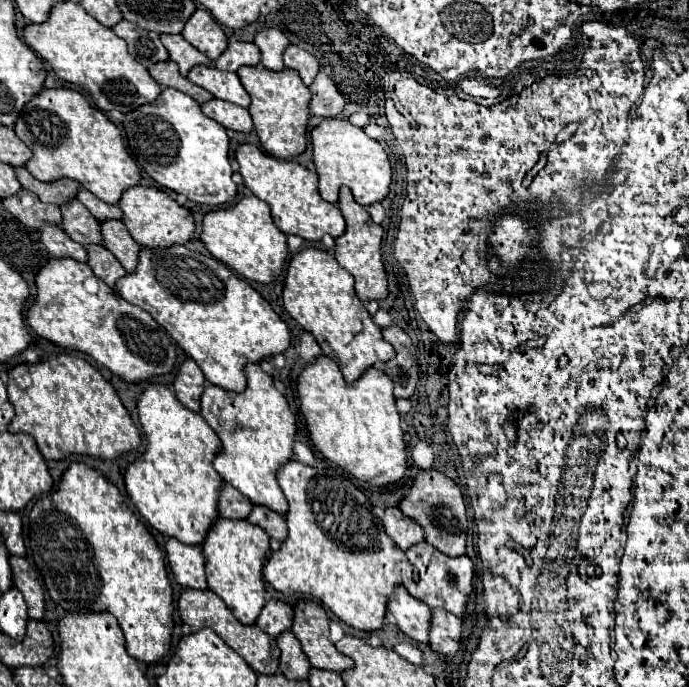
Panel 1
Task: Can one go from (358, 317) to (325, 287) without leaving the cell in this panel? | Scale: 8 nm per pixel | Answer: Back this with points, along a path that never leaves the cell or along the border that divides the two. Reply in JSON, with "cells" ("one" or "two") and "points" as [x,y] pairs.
{"cells":"one","points":[[333,303]]}

